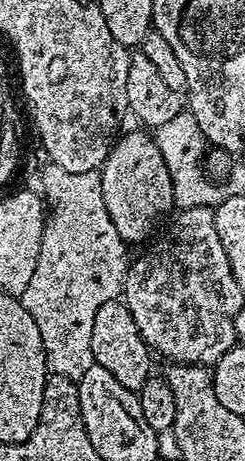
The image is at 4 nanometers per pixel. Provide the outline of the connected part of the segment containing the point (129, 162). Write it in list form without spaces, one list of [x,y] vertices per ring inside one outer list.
[[[139,131],[121,135],[115,141],[100,172],[105,206],[116,230],[128,244],[144,239],[156,222],[174,206],[174,181],[163,153],[149,133]]]

